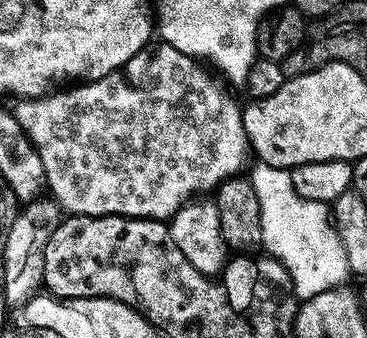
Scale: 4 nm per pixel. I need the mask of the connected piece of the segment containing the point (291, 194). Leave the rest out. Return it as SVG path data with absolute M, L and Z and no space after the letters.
M258 161L257 167L251 173L251 181L255 188L255 196L259 196L259 212L261 213L261 240L266 250L289 273L293 285L293 293L298 299L304 300L311 296L319 296L319 292L336 290L350 277L347 264L347 252L343 252L343 244L339 240L337 230L333 226L331 210L328 205L319 200L303 200L299 192L291 184L289 171L279 166L269 166Z

